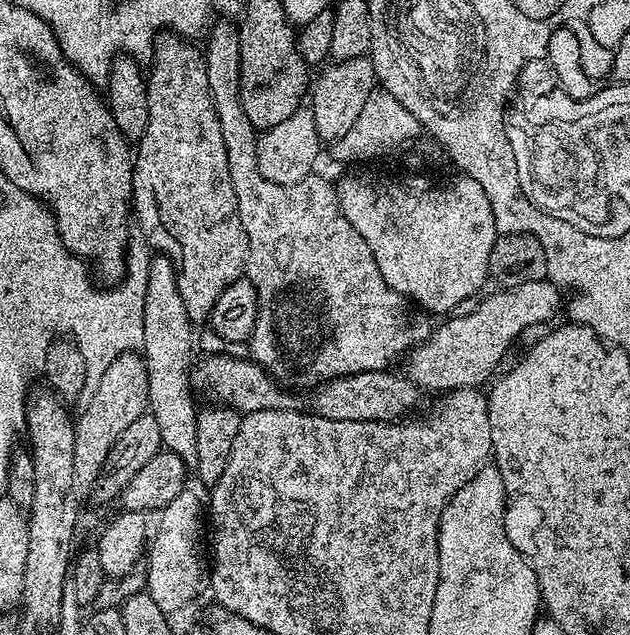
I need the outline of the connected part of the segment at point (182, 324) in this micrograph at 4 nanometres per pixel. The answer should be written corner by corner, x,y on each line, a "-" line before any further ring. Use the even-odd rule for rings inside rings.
166,254
155,255
148,270
144,338
140,349
147,370
148,412
160,425
163,449
179,456
188,466
196,462
196,418
199,414
192,395
192,365
196,360
193,327
188,310
184,310
184,298
180,298
176,286
175,261
171,257
169,260

